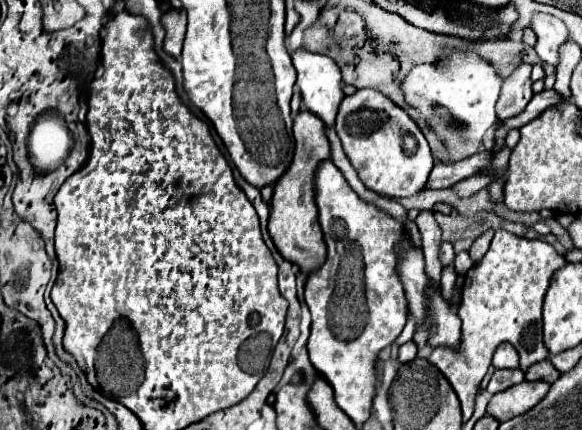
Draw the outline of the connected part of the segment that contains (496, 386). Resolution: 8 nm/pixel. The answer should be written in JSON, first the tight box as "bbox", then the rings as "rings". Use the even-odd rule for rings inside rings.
{"bbox":[487,368,525,394],"rings":[[[515,368],[515,370],[495,370],[493,376],[491,376],[491,382],[487,386],[487,392],[491,392],[491,394],[503,392],[503,390],[519,384],[521,380],[525,380],[525,376],[519,368]]]}

